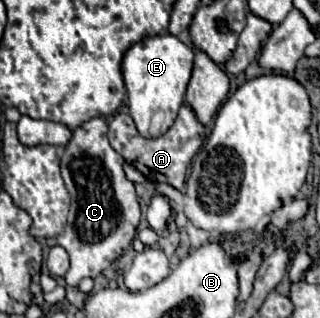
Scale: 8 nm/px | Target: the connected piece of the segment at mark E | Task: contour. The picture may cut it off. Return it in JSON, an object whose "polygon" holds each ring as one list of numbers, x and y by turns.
{"polygon":[[169,33,145,37,125,53,121,67,127,85,129,113,137,131,143,137,157,137,157,133,165,133,165,129,169,129,177,119,177,111,183,105,193,71,193,49]]}

